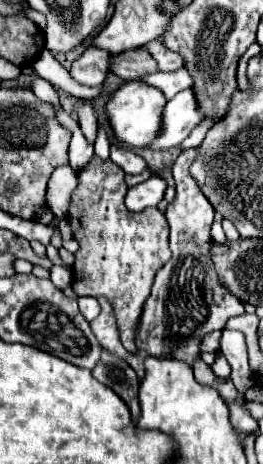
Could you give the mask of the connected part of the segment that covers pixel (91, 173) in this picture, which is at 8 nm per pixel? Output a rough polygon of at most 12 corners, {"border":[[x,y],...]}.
{"border":[[111,159],[77,173],[67,221],[77,295],[105,297],[121,343],[135,331],[169,227],[131,213]]}

